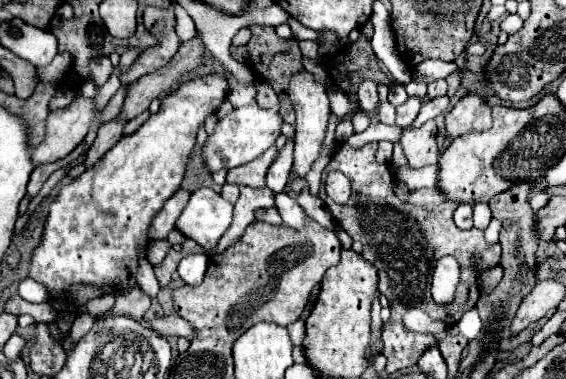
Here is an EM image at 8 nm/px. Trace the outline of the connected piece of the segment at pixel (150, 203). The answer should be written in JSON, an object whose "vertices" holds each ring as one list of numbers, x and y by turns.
{"vertices":[[217,74,195,78,183,84,179,90,161,100,159,112,149,116,149,120,135,134,123,136,92,168,61,188,59,196,55,196,51,202,41,242,33,250,27,270,33,280,41,282,47,288,51,298,65,298,73,284,93,284,101,290,109,288,111,292,115,292,115,288,117,292,137,288,135,276,139,270,139,254,149,246,149,226,157,212,163,208,165,200,181,188,185,164,195,144,195,134,205,116,215,112,225,96,227,80]]}

